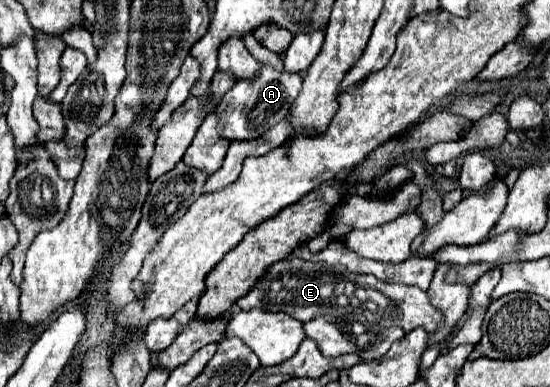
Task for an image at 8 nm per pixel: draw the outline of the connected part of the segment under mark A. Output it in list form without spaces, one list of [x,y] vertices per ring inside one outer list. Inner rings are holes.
[[[269,65],[261,67],[259,77],[247,79],[247,81],[237,81],[233,85],[233,89],[229,89],[221,97],[221,103],[215,109],[219,115],[219,135],[227,141],[257,139],[259,135],[263,135],[263,131],[269,131],[271,127],[275,127],[275,123],[279,123],[279,119],[287,117],[299,89],[301,89],[301,81],[303,81],[301,75],[287,73],[287,71],[277,73]],[[233,103],[235,103],[235,111],[239,113],[237,117],[245,117],[245,119],[233,119]]]

